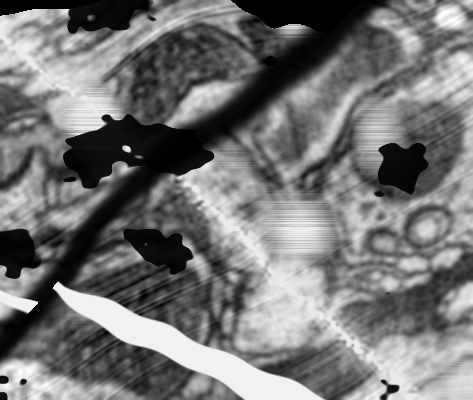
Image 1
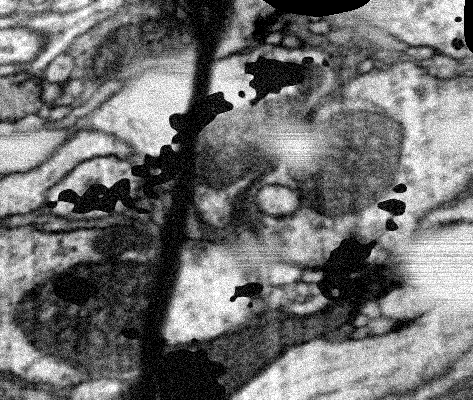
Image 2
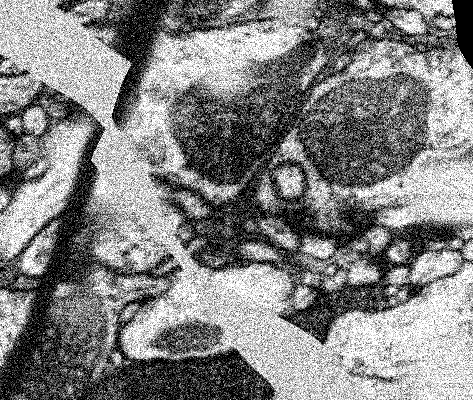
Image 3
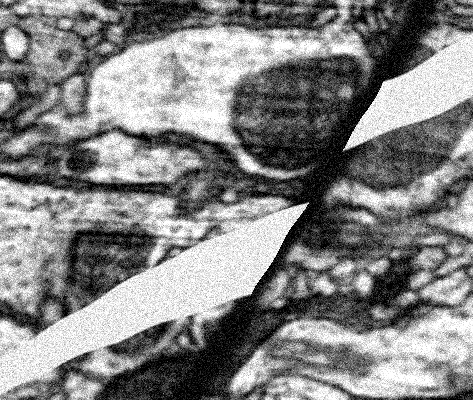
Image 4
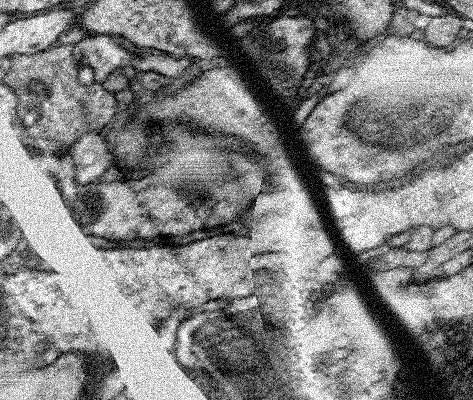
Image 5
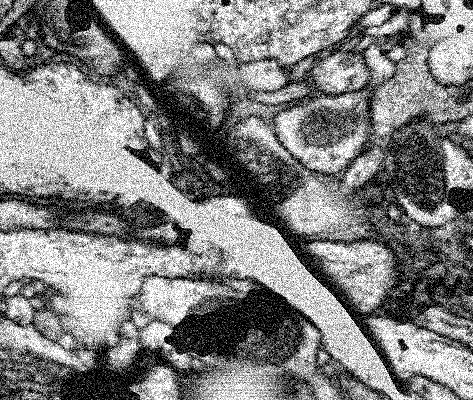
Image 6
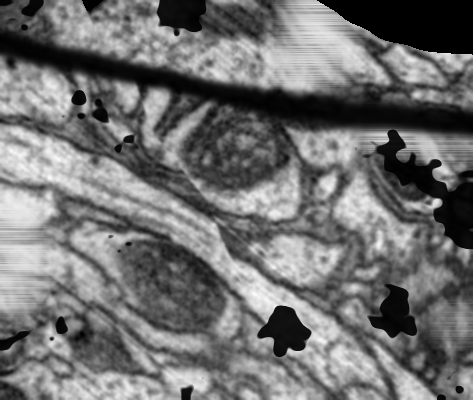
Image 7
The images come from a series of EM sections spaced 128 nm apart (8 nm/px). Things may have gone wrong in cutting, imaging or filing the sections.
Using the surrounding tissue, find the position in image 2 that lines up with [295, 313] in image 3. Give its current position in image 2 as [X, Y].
[252, 328]

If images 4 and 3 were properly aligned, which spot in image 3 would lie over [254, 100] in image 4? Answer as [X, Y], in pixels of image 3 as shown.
[188, 101]

